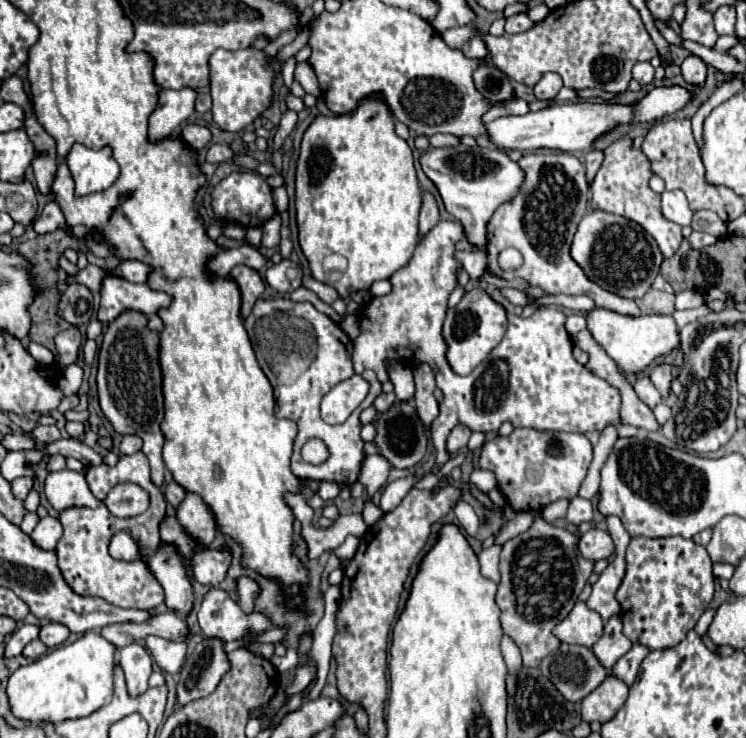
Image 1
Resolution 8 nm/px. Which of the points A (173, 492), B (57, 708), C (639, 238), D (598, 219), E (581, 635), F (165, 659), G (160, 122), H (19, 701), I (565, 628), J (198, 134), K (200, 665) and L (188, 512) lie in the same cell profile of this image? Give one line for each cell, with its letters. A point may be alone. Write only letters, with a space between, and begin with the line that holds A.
A
B H
C D
E I
F
G
J
K
L

